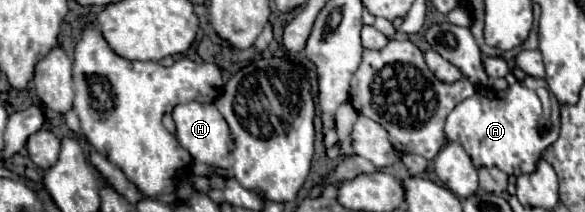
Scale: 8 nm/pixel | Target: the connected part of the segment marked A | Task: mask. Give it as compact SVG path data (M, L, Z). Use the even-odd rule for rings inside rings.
M527 76L521 82L515 82L507 90L501 92L489 92L485 88L479 88L471 98L463 100L445 120L445 136L449 142L459 142L467 154L471 154L471 160L475 162L475 168L491 168L497 166L505 174L531 174L537 170L537 162L543 158L543 152L547 146L551 146L559 138L559 104L555 96L551 96L551 116L543 116L543 106L537 96L537 88L545 88L547 82L539 78Z

